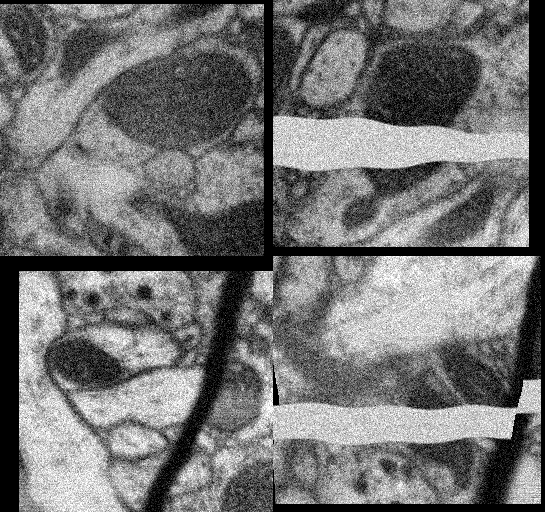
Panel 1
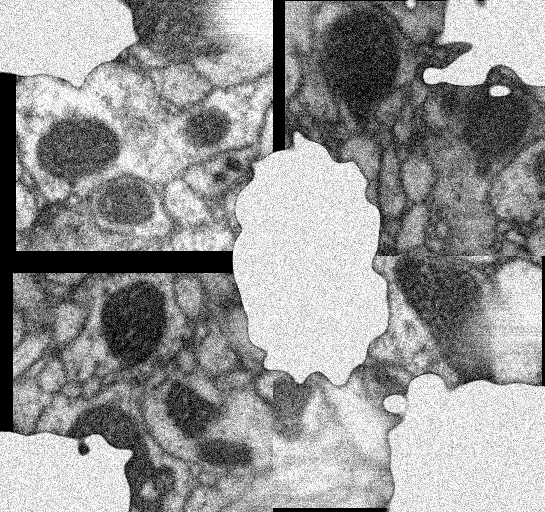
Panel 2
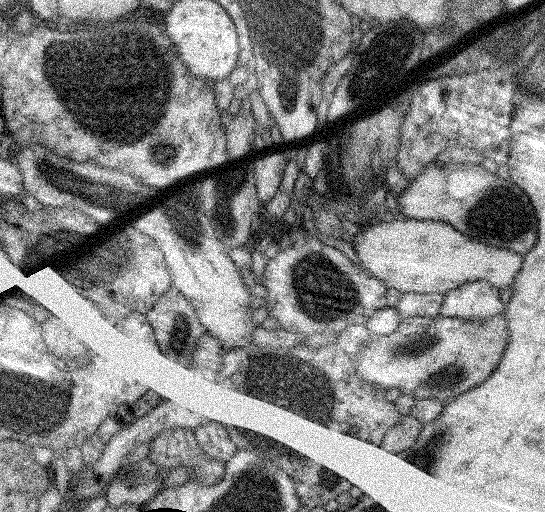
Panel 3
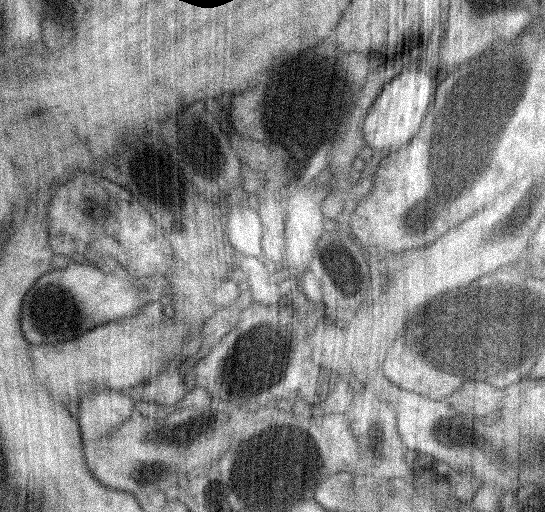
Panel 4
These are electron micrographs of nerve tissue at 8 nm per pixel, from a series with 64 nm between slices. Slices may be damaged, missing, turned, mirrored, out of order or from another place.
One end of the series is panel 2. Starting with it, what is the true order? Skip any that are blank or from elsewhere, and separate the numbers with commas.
2, 4, 1, 3

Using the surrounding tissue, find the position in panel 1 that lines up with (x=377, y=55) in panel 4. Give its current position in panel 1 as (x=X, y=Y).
(x=308, y=13)

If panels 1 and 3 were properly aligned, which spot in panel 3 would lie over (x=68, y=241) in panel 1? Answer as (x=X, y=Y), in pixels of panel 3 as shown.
(x=164, y=417)

